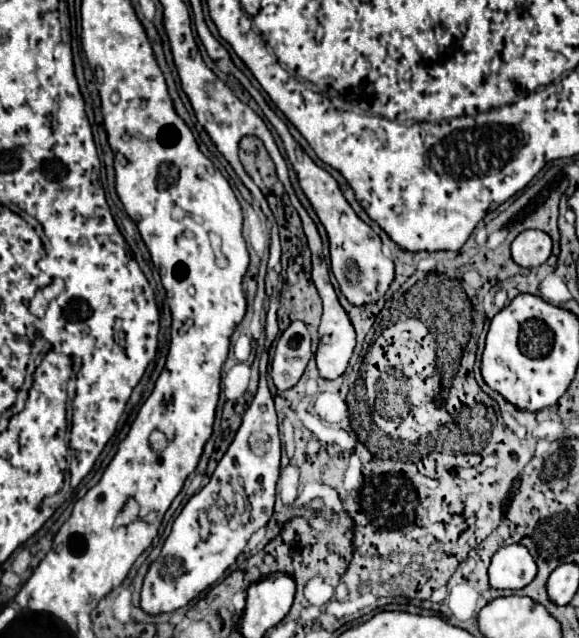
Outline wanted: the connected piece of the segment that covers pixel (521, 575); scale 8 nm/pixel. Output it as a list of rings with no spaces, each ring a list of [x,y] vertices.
[[[509,544],[495,552],[489,566],[489,584],[493,588],[517,590],[537,576],[537,564],[523,544]]]

